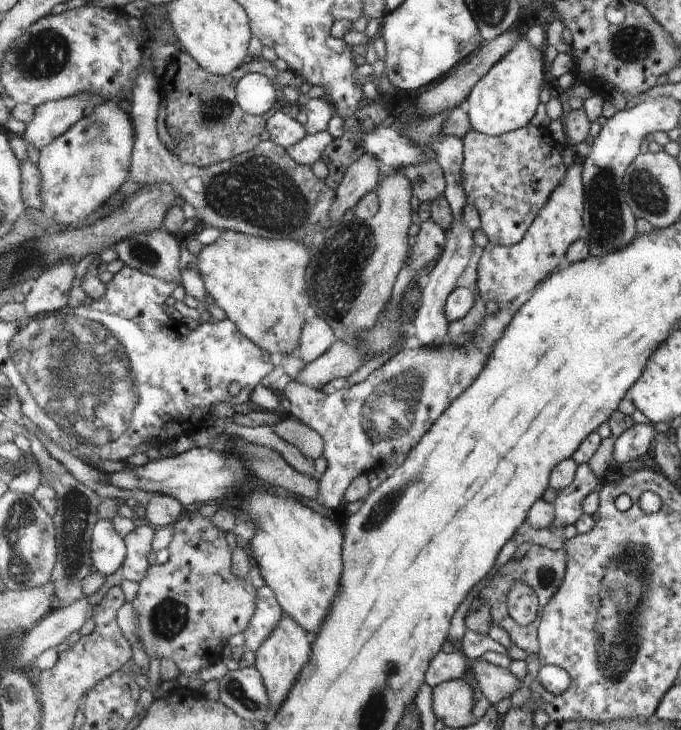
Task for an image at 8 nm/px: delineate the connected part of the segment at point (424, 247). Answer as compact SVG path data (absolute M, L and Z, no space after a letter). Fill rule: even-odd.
M432 219L422 221L420 231L415 236L415 244L410 249L409 262L406 263L406 266L408 269L422 270L438 256L440 258L447 242L448 235L439 224Z

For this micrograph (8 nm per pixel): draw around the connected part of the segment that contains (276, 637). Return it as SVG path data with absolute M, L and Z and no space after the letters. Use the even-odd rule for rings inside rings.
M283 612L281 622L255 653L257 656L255 667L262 675L271 700L271 712L274 713L281 706L281 702L288 698L288 694L296 684L296 680L308 664L312 656L312 641L308 632L290 615Z

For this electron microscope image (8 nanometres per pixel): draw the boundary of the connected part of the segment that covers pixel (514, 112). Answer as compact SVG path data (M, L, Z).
M526 34L522 35L508 51L475 85L467 98L467 113L477 133L490 136L504 135L528 126L532 116L536 114L536 106L540 104L540 92L544 86L544 56L528 41Z

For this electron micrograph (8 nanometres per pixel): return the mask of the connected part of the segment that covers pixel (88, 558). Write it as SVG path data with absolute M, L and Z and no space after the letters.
M32 433L30 440L31 452L38 457L43 472L41 484L54 485L59 494L60 506L58 514L55 516L55 523L60 543L60 558L53 574L53 583L59 605L69 607L85 596L84 581L90 573L97 570L93 561L93 532L101 519L99 510L105 499L98 492L77 480L76 476L73 476L62 462L56 460L48 452L48 448L44 446L44 442L38 436Z

